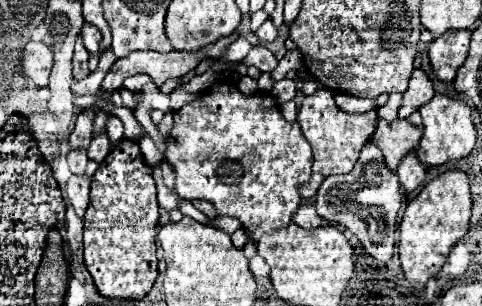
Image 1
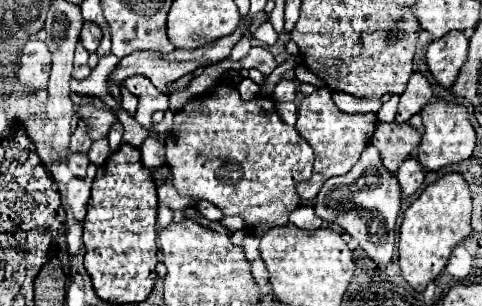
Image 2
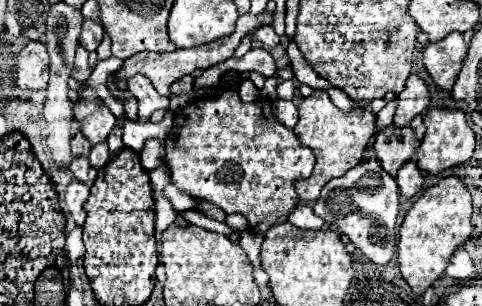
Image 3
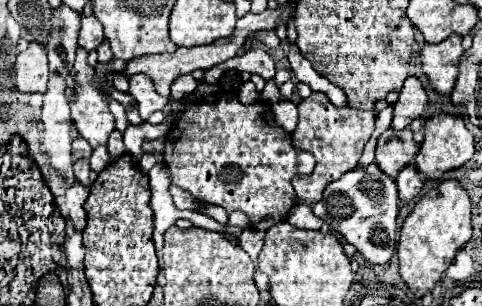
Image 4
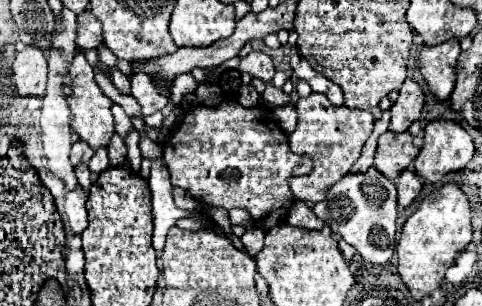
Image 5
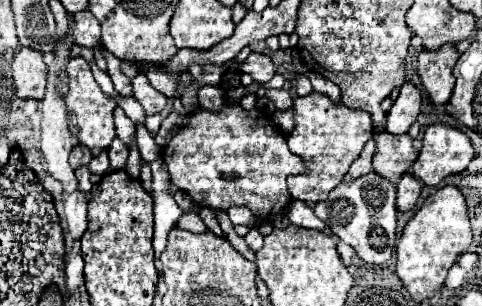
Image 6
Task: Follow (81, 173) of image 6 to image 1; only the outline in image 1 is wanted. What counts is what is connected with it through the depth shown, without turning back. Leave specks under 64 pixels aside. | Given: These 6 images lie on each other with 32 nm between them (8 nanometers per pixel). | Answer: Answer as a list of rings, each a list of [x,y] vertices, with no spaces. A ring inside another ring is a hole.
[[[72,148],[68,154],[66,154],[66,160],[70,164],[70,170],[74,174],[80,174],[86,170],[86,162],[88,162],[88,156],[86,156],[86,150],[82,148]]]

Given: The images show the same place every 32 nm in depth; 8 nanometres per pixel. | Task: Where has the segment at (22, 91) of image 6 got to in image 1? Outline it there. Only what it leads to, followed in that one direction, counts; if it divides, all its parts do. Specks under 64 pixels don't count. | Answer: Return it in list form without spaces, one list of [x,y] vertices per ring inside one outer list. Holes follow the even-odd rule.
[[[28,42],[24,48],[24,74],[42,88],[48,84],[52,60],[52,50],[44,42]]]

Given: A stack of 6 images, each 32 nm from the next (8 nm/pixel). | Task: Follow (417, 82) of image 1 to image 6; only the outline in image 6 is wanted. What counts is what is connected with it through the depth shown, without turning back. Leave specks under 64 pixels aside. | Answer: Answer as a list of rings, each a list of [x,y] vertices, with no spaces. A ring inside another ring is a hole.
[[[406,82],[400,88],[398,100],[388,110],[388,126],[386,126],[386,130],[392,132],[392,134],[408,132],[408,128],[418,120],[420,108],[422,108],[420,90],[412,82]]]

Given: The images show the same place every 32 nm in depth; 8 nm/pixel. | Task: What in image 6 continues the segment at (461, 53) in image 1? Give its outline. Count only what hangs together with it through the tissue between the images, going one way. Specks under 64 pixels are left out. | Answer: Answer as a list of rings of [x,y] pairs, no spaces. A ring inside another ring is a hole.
[[[444,44],[438,50],[422,50],[418,56],[418,74],[434,106],[446,104],[450,100],[454,90],[452,70],[458,56],[456,44]]]

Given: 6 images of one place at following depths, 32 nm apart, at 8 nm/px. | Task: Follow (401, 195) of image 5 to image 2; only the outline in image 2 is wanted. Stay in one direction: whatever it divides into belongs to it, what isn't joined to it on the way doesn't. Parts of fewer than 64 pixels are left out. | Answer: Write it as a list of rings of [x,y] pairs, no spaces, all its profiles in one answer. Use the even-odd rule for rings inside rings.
[[[410,156],[410,158],[406,158],[406,160],[402,162],[402,166],[398,168],[396,178],[398,178],[400,186],[402,186],[402,194],[404,194],[404,196],[410,196],[410,194],[414,194],[414,192],[420,188],[420,184],[424,182],[424,168],[420,168],[418,160]]]

